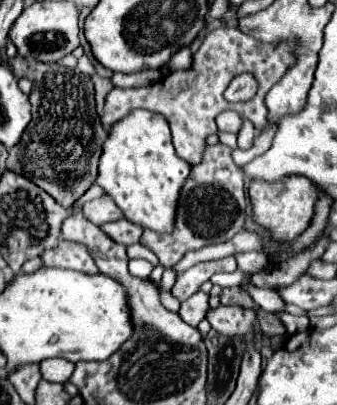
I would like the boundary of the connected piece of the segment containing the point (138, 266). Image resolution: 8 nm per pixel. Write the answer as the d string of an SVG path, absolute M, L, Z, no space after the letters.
M129 259L129 271L135 277L147 279L151 275L151 271L153 271L153 265L149 261L145 261L145 259Z

